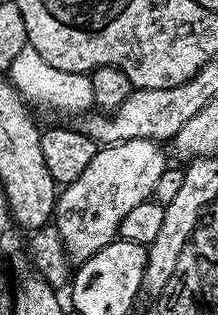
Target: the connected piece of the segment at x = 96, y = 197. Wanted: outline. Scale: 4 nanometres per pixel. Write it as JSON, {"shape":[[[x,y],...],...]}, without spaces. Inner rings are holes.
{"shape":[[[131,140],[101,147],[94,154],[94,158],[90,158],[90,166],[86,166],[82,174],[78,174],[74,182],[63,185],[59,189],[56,197],[54,226],[60,232],[64,249],[68,251],[68,259],[73,265],[84,264],[94,254],[98,254],[98,250],[111,244],[117,239],[122,218],[126,218],[126,214],[130,214],[134,206],[153,199],[154,186],[158,186],[158,178],[162,178],[166,167],[164,152],[160,148],[163,147],[155,140]]]}

